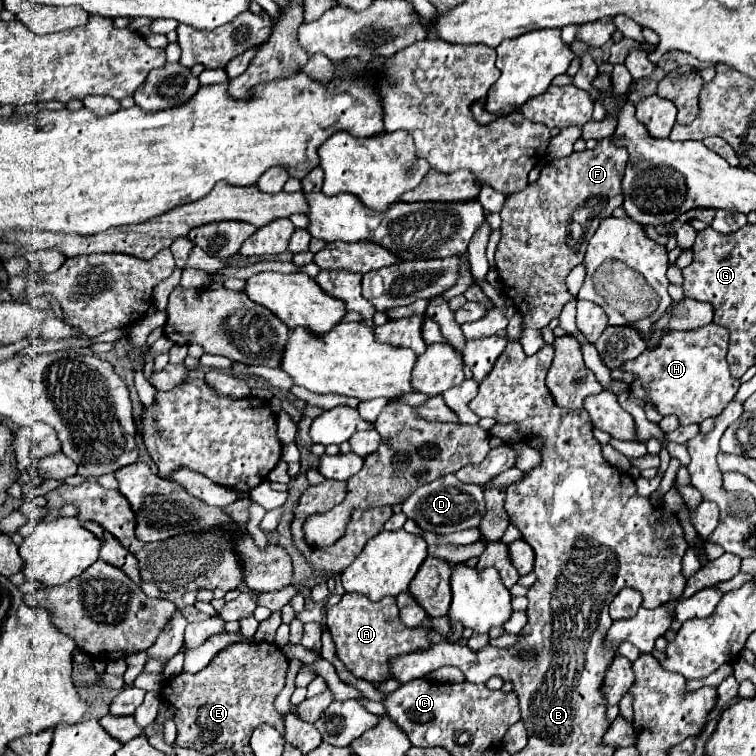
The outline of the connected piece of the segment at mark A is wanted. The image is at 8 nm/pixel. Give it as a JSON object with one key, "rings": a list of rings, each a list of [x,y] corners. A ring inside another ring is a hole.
{"rings":[[[343,594],[341,602],[327,610],[327,628],[333,636],[337,654],[345,664],[345,668],[355,678],[363,678],[373,684],[387,680],[389,678],[387,662],[391,656],[429,648],[431,642],[425,638],[425,634],[431,628],[431,622],[423,624],[423,628],[411,630],[401,624],[397,612],[399,612],[397,600],[393,596],[373,602],[365,594]]]}

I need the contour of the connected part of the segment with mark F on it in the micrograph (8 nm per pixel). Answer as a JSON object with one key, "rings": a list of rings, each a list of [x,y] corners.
{"rings":[[[603,138],[593,150],[573,152],[567,158],[551,160],[541,170],[541,176],[537,182],[529,184],[517,196],[507,196],[507,202],[501,210],[501,240],[495,252],[495,266],[505,286],[503,294],[513,298],[517,312],[523,314],[523,334],[519,342],[525,354],[531,356],[545,346],[539,330],[547,326],[549,320],[557,318],[563,304],[571,300],[571,294],[567,292],[567,286],[565,286],[565,276],[577,264],[583,262],[587,240],[595,234],[595,228],[599,226],[599,222],[611,216],[613,210],[623,204],[621,178],[625,172],[627,158],[629,154],[625,148],[617,148],[615,144],[611,144],[611,138]]]}

